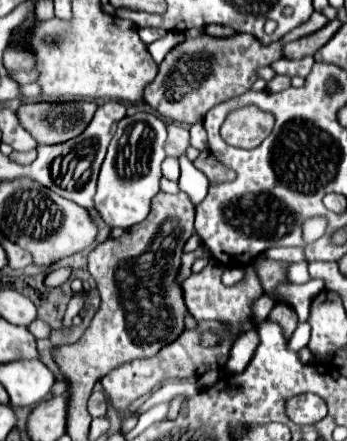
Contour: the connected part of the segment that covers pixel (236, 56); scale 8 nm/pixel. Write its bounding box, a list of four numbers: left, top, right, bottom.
[144,33,284,125]

